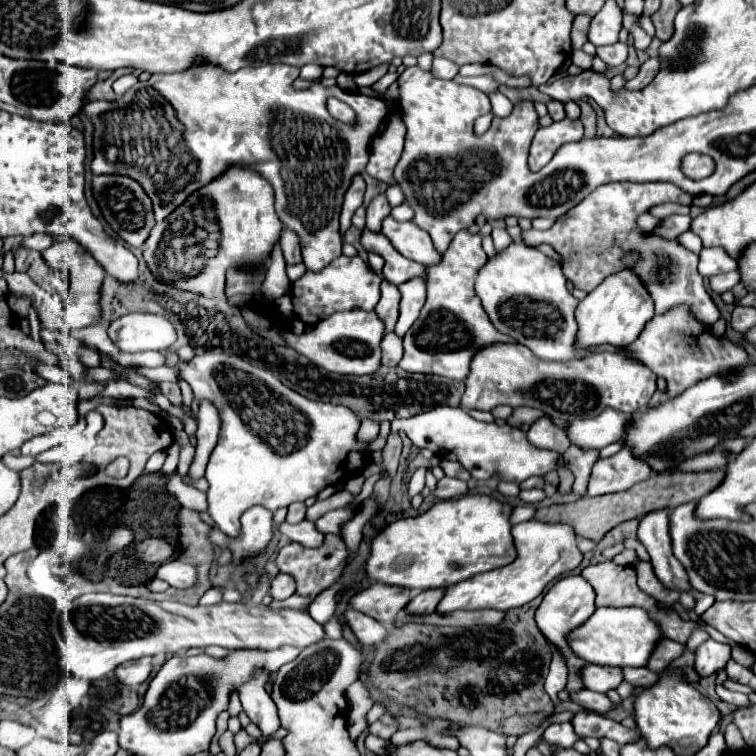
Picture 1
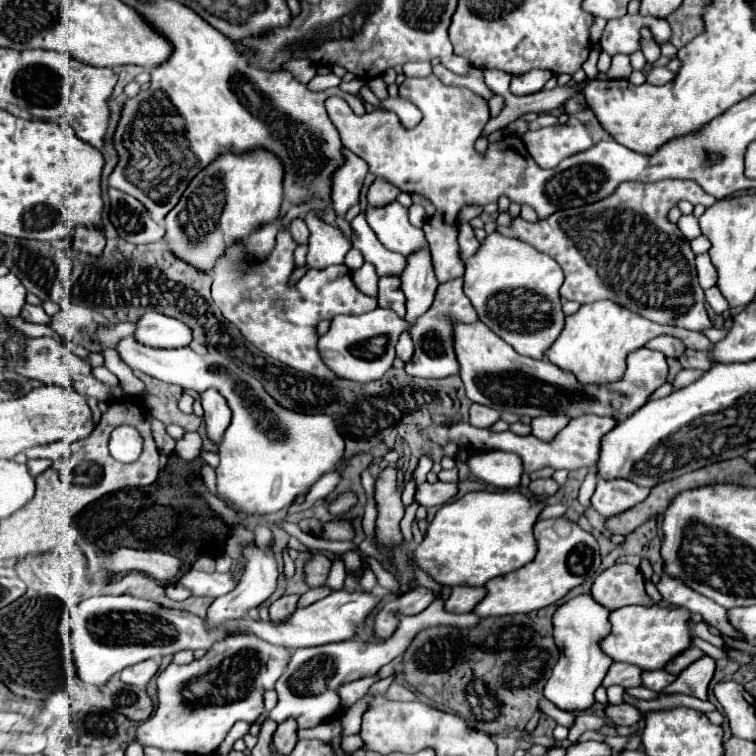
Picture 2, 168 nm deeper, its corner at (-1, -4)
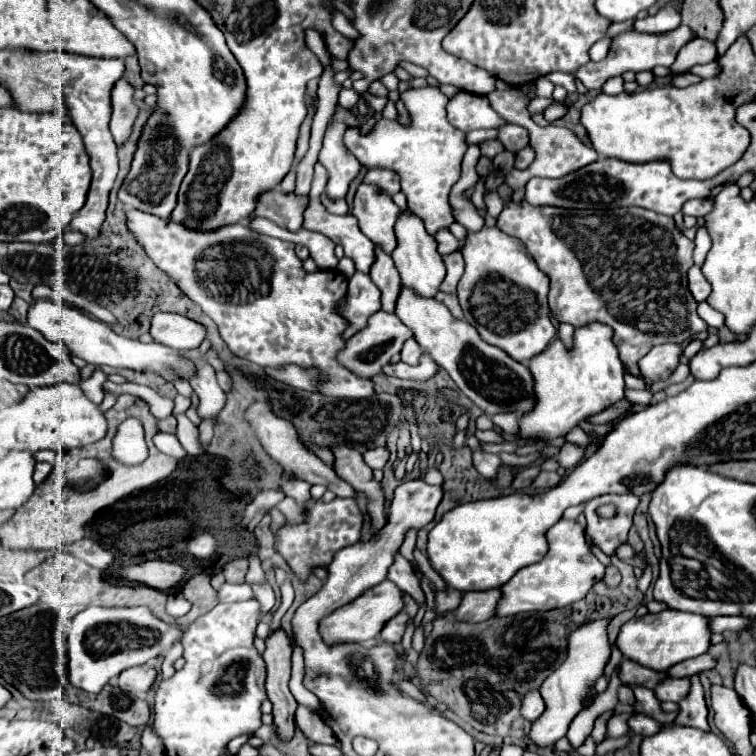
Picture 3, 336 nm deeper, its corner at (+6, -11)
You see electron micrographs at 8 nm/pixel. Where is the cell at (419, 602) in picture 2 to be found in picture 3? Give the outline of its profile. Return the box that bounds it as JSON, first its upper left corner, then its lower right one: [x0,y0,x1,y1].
[437,588,463,612]

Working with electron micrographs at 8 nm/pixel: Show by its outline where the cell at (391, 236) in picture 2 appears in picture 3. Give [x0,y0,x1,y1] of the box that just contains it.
[353,182,399,254]

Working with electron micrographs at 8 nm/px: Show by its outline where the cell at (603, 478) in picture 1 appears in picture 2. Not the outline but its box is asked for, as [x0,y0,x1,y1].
[592,479,650,517]

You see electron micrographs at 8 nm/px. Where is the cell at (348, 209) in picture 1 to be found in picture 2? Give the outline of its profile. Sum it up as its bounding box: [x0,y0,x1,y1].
[332,149,368,217]

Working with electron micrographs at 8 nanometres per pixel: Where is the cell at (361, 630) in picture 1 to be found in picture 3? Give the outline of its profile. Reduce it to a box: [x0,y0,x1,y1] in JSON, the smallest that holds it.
[381,612,409,644]

